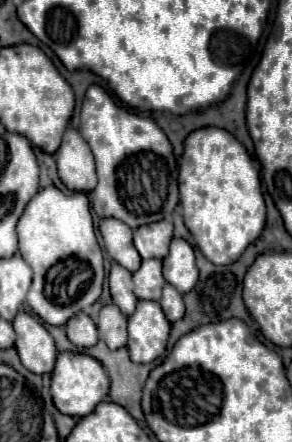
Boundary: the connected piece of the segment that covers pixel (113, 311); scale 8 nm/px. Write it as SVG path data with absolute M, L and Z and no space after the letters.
M115 304L103 306L97 318L97 328L101 338L111 350L127 346L127 316Z

